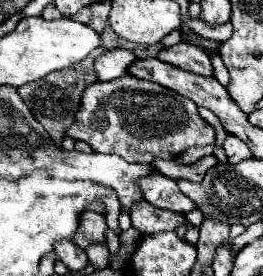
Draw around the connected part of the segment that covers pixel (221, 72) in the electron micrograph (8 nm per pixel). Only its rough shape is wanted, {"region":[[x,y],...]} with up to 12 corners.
{"region":[[206,49],[214,67],[214,77],[228,87],[230,77],[224,61],[212,49]]}

